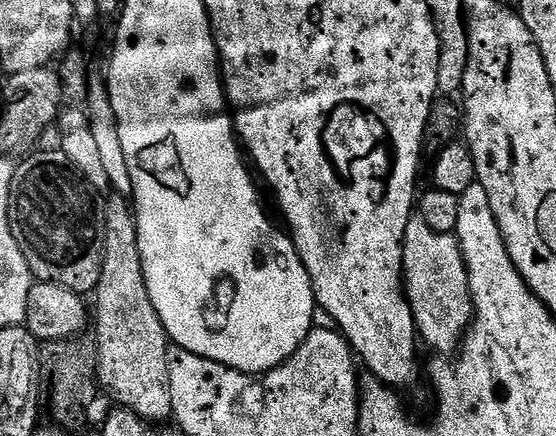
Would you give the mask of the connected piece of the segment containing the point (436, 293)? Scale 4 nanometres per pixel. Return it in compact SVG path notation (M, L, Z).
M419 218L408 223L404 235L404 293L414 314L419 339L423 343L425 340L436 354L455 353L474 319L474 309L468 267L453 233L432 230Z

